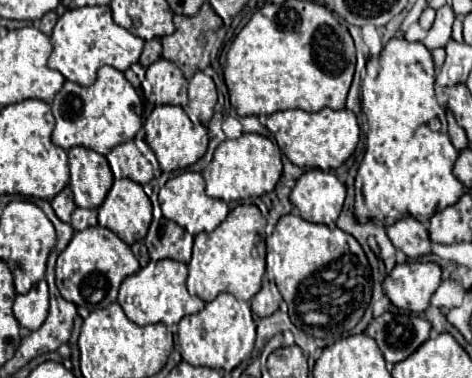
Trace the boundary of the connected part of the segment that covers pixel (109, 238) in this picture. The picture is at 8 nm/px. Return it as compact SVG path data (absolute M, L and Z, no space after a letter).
M97 225L97 227L87 227L85 231L77 231L73 235L67 249L57 259L55 277L57 277L57 289L59 289L59 293L63 295L65 301L75 303L77 307L87 307L87 309L99 307L101 309L101 307L109 307L117 299L117 291L119 291L121 281L125 277L137 273L137 271L139 271L139 261L131 253L131 247L127 243L123 243L113 231Z

